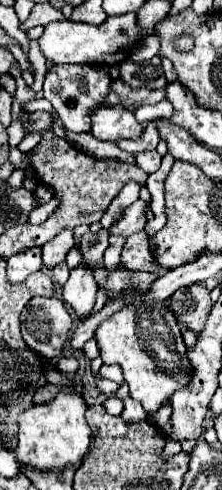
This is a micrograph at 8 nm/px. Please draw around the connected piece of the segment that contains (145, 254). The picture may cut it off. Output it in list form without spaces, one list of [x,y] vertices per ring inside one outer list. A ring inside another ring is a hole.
[[[143,230],[127,238],[123,246],[121,262],[127,264],[127,268],[131,268],[133,272],[149,272],[149,274],[155,274],[157,278],[167,272],[167,268],[161,268],[155,264],[151,250],[149,250],[149,238]]]

